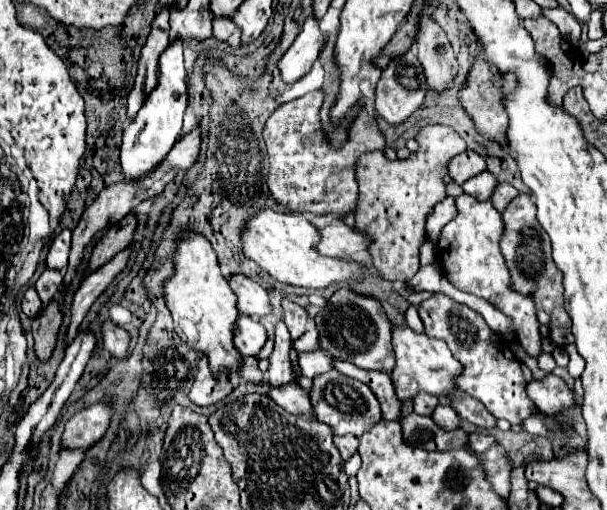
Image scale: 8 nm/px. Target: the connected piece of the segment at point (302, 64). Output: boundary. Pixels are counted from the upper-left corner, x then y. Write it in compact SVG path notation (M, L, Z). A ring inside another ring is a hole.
M311 17L305 19L303 31L297 35L295 43L279 61L279 71L287 83L293 83L309 73L311 65L319 59L325 45L325 33L319 29L319 21Z

